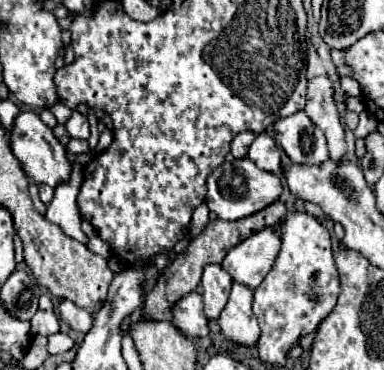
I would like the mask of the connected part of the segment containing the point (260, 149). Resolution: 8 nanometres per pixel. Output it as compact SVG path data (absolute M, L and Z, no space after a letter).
M260 133L260 135L256 135L254 143L250 145L248 159L252 159L256 163L256 167L260 167L262 171L282 173L280 155L282 153L280 153L280 147L274 141L274 137L270 137L268 133Z

